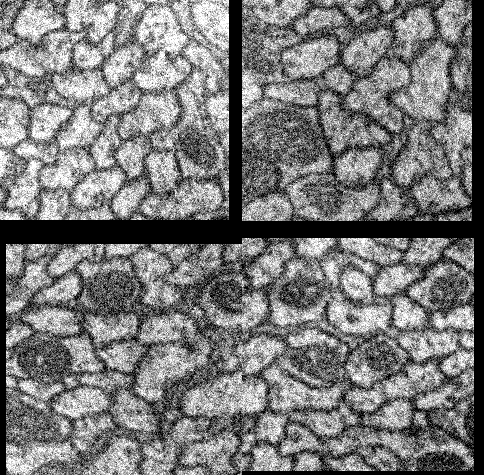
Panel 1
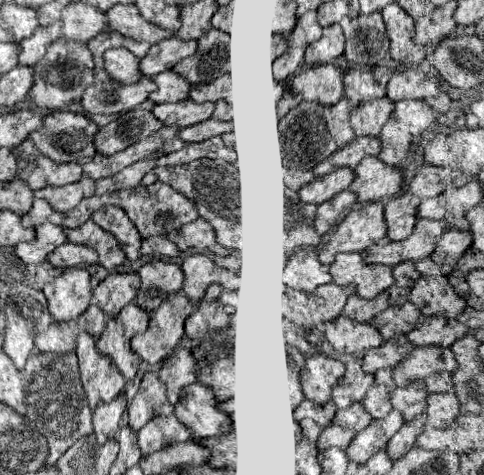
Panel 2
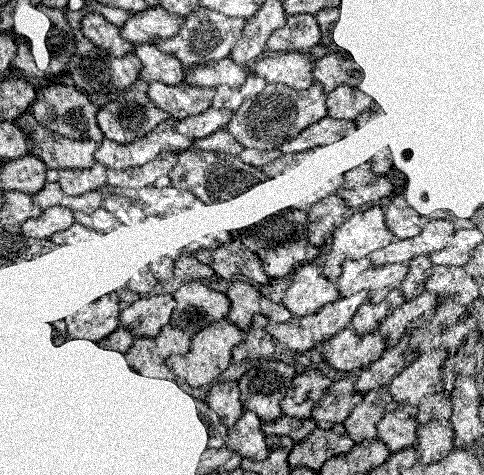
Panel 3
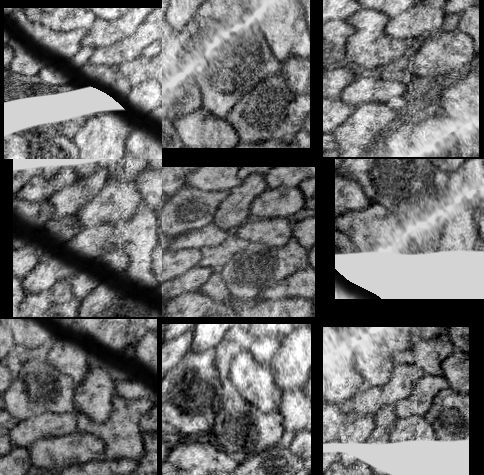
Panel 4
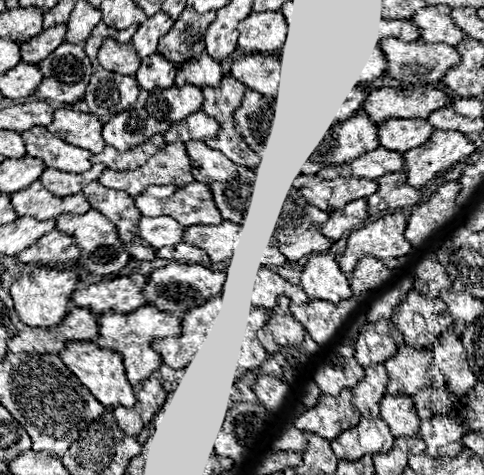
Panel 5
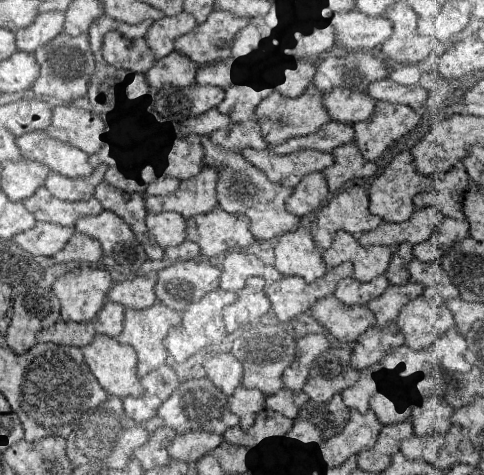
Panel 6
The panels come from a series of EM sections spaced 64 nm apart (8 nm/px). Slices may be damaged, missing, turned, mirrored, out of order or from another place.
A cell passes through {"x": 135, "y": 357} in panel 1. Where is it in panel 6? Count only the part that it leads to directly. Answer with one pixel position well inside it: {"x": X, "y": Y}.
{"x": 343, "y": 106}

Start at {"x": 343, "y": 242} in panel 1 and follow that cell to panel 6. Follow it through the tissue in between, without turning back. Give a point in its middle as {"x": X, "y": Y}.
{"x": 122, "y": 6}

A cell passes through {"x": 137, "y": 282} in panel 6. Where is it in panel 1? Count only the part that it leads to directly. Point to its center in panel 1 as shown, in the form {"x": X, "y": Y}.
{"x": 362, "y": 55}

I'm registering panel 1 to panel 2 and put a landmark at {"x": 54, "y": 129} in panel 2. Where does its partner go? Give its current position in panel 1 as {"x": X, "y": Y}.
{"x": 300, "y": 347}

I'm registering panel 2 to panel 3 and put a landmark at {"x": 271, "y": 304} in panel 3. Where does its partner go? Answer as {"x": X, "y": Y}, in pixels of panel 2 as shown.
{"x": 227, "y": 269}

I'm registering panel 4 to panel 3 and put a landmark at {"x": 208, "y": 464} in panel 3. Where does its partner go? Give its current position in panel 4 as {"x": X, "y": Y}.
{"x": 48, "y": 428}

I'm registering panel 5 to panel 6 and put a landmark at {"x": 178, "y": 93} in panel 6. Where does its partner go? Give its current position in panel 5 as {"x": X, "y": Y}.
{"x": 163, "y": 93}

